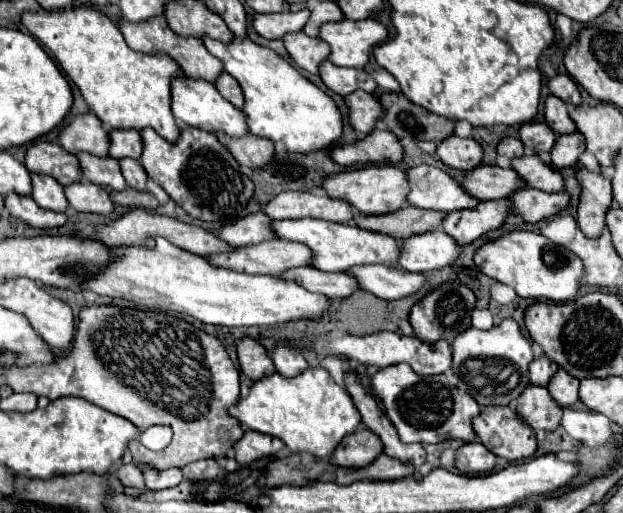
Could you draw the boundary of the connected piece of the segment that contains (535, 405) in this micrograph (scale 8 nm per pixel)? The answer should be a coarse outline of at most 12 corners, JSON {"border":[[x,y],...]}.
{"border":[[529,385],[517,399],[519,419],[531,429],[555,431],[563,409],[549,391]]}

